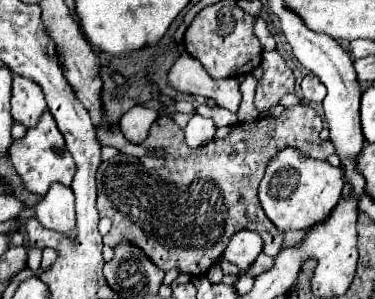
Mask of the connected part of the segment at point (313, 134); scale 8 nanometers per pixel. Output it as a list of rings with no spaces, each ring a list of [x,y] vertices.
[[[289,107],[281,117],[259,117],[255,121],[231,125],[231,131],[225,139],[213,139],[211,143],[193,149],[185,143],[183,131],[175,125],[175,121],[169,115],[159,115],[157,121],[151,125],[149,137],[145,139],[143,145],[151,149],[153,147],[165,149],[165,161],[167,161],[165,169],[159,171],[141,169],[137,157],[129,157],[121,153],[119,157],[103,161],[97,171],[97,209],[101,217],[109,217],[113,221],[113,227],[105,235],[103,243],[115,247],[121,241],[131,241],[137,247],[141,247],[143,253],[151,261],[155,261],[155,265],[159,265],[163,271],[177,267],[181,273],[187,275],[205,275],[211,263],[217,257],[221,257],[231,235],[239,229],[257,231],[263,239],[263,253],[277,253],[279,249],[295,245],[295,241],[301,241],[305,231],[295,231],[295,235],[281,235],[281,231],[275,231],[275,225],[267,219],[257,199],[257,187],[263,179],[267,161],[275,155],[277,149],[293,145],[301,149],[307,157],[315,157],[323,161],[334,154],[333,143],[323,141],[319,137],[321,131],[323,131],[323,121],[313,107]]]

